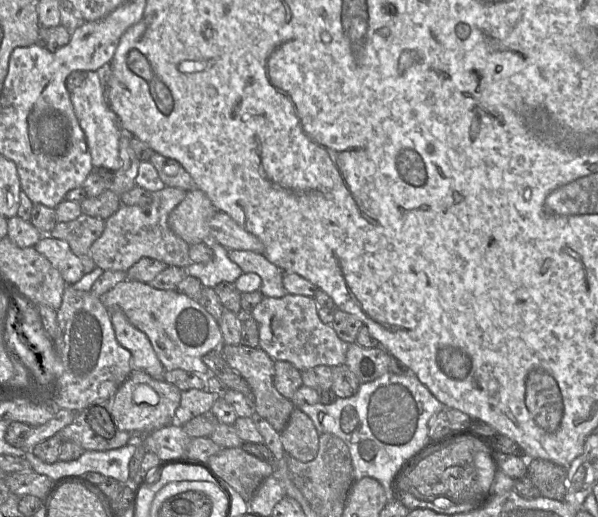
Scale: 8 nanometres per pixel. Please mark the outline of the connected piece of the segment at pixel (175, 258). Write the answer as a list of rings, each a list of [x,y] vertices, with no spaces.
[[[166,186],[151,192],[152,202],[148,207],[121,205],[115,214],[105,220],[102,235],[92,244],[91,256],[97,267],[102,270],[124,271],[142,258],[161,261],[168,266],[186,268],[192,261],[189,247],[168,225],[169,214],[184,200],[187,191]]]

